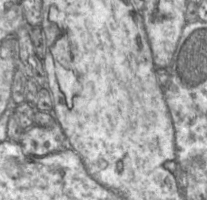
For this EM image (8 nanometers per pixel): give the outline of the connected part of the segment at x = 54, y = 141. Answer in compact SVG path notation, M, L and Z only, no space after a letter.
M56 122L50 127L34 125L24 131L19 142L31 156L45 156L67 146L67 139L61 126Z

